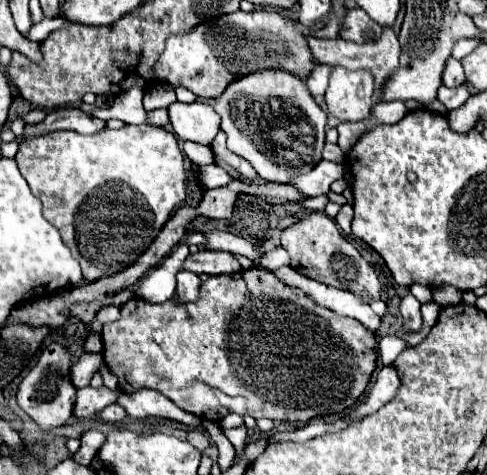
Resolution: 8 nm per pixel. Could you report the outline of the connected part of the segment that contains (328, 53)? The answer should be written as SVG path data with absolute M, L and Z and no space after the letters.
M386 29L382 31L382 37L376 41L376 43L362 43L362 45L356 45L352 41L344 41L344 39L322 39L322 37L312 37L308 35L308 45L314 53L314 57L320 61L320 63L326 63L326 65L340 65L340 67L346 67L346 69L366 69L372 73L374 77L374 89L376 89L376 103L380 101L380 91L384 87L384 83L388 81L388 77L392 75L392 71L396 71L396 67L400 67L398 63L398 57L400 57L400 43L394 35L392 29Z

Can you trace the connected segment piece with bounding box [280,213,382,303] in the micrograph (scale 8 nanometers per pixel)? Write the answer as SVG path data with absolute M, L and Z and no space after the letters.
M312 213L304 217L298 225L292 225L282 231L282 247L290 255L290 267L302 275L320 281L324 285L350 291L366 303L368 297L380 299L380 281L368 261L342 237L338 225L326 217L326 213Z

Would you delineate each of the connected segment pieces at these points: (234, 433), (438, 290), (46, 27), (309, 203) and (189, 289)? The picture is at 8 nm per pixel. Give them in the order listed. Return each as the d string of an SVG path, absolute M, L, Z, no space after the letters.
M238 427L238 429L222 429L222 433L230 439L230 443L234 445L236 457L244 455L244 447L246 447L246 427Z
M442 285L442 287L434 287L434 289L432 289L432 295L434 295L434 301L436 301L440 307L448 307L448 305L460 303L462 291L458 291L456 287L450 287L450 285Z
M63 17L44 18L40 23L33 25L24 37L33 42L40 42L46 39L50 32L66 27L66 25L71 25L71 23Z
M320 195L317 197L306 198L300 201L299 204L309 211L324 211L324 208L328 202L329 199L326 195Z
M180 271L176 275L178 285L176 285L176 303L194 303L198 299L198 291L202 281L198 279L198 275L190 273L190 271Z

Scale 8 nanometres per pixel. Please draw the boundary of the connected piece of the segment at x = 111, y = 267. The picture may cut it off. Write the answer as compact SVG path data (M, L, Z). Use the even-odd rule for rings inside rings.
M126 125L122 129L106 129L96 135L82 135L76 131L52 131L42 137L26 139L18 153L16 163L22 177L28 181L32 193L44 205L44 217L60 231L62 241L72 251L82 267L86 281L116 275L120 269L132 265L150 243L156 239L164 223L170 219L172 209L186 197L186 169L182 151L176 137L152 125Z

